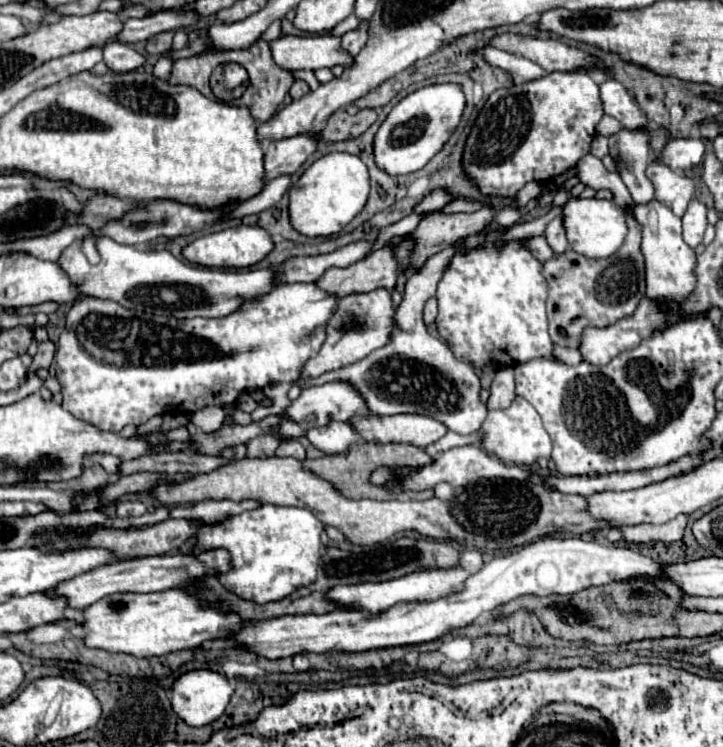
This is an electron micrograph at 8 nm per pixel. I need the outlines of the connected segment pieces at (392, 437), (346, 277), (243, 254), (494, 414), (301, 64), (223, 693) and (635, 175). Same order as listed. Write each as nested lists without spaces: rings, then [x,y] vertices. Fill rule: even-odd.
[[[361,414],[349,420],[367,442],[397,442],[425,448],[447,434],[447,426],[439,420],[421,414],[395,414],[383,418],[363,418]]]
[[[383,246],[381,250],[347,268],[325,270],[323,278],[319,278],[315,284],[321,290],[327,290],[327,294],[335,294],[337,298],[341,298],[351,292],[371,292],[375,288],[393,290],[397,274],[401,272],[389,246]]]
[[[237,226],[237,228],[227,228],[227,230],[213,232],[213,234],[205,234],[205,236],[193,240],[191,244],[187,244],[183,248],[183,256],[191,264],[201,264],[201,266],[209,266],[209,268],[247,268],[247,266],[263,260],[271,250],[273,250],[271,236],[263,228]]]
[[[521,396],[513,400],[513,404],[505,410],[491,410],[481,426],[483,446],[487,452],[493,452],[499,460],[507,464],[523,464],[533,466],[537,458],[549,458],[551,454],[551,438],[545,432],[537,410]]]
[[[283,36],[271,46],[273,60],[285,70],[319,70],[343,66],[349,68],[355,58],[341,46],[341,38],[321,36]]]
[[[191,670],[181,674],[171,688],[171,706],[177,712],[179,718],[183,718],[189,726],[205,726],[217,720],[225,706],[229,704],[229,698],[233,694],[233,684],[219,672],[213,670]]]
[[[619,130],[609,138],[609,148],[617,156],[615,172],[629,188],[635,204],[647,204],[655,200],[655,188],[645,176],[645,166],[651,160],[647,132],[643,130]]]

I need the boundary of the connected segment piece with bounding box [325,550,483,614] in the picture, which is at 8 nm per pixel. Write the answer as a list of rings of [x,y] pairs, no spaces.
[[[463,550],[459,556],[459,564],[451,568],[431,568],[431,570],[413,570],[411,574],[391,578],[387,582],[357,582],[357,584],[339,584],[331,586],[325,592],[325,598],[329,602],[339,604],[345,610],[367,610],[371,614],[381,614],[383,610],[389,610],[395,604],[401,602],[433,602],[439,598],[445,598],[447,594],[455,594],[463,590],[465,580],[479,572],[483,568],[483,556],[479,550]]]

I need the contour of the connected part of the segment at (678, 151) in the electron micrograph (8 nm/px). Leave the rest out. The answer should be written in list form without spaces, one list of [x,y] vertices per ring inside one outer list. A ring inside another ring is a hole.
[[[675,138],[671,140],[663,154],[659,156],[659,162],[667,164],[671,170],[691,170],[695,168],[705,156],[705,144],[699,138]]]

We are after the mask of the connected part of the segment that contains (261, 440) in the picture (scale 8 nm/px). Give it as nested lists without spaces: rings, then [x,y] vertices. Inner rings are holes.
[[[265,434],[265,436],[253,438],[247,444],[247,456],[249,458],[271,458],[271,456],[275,456],[277,446],[279,446],[279,440]]]

